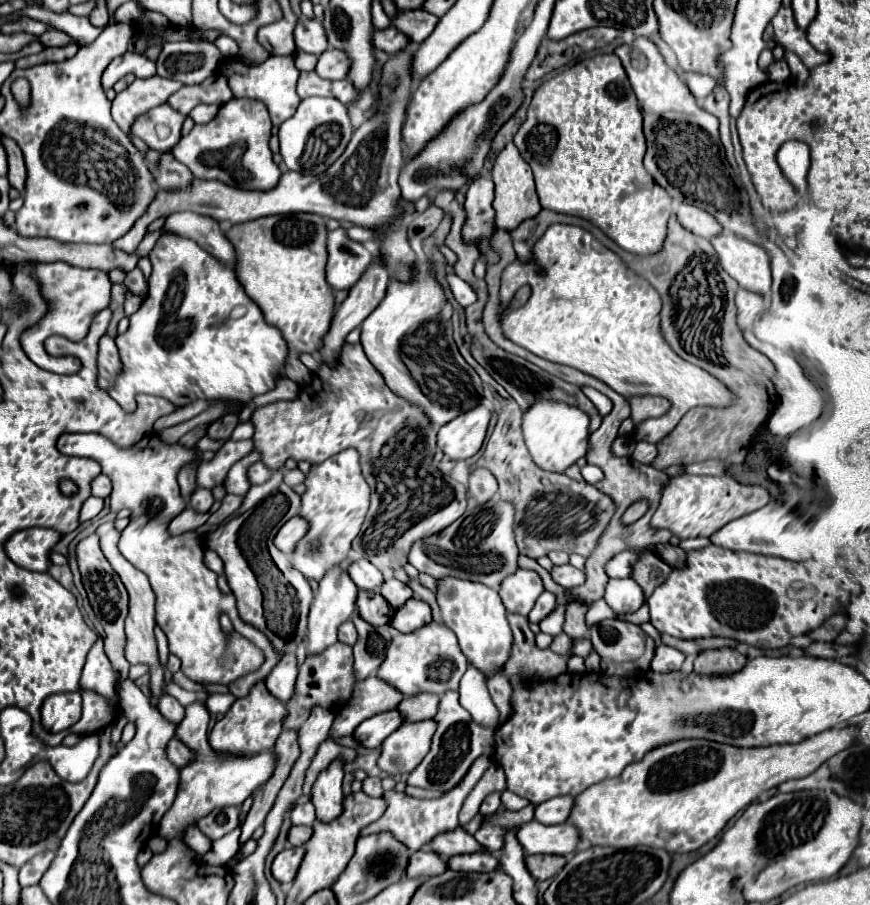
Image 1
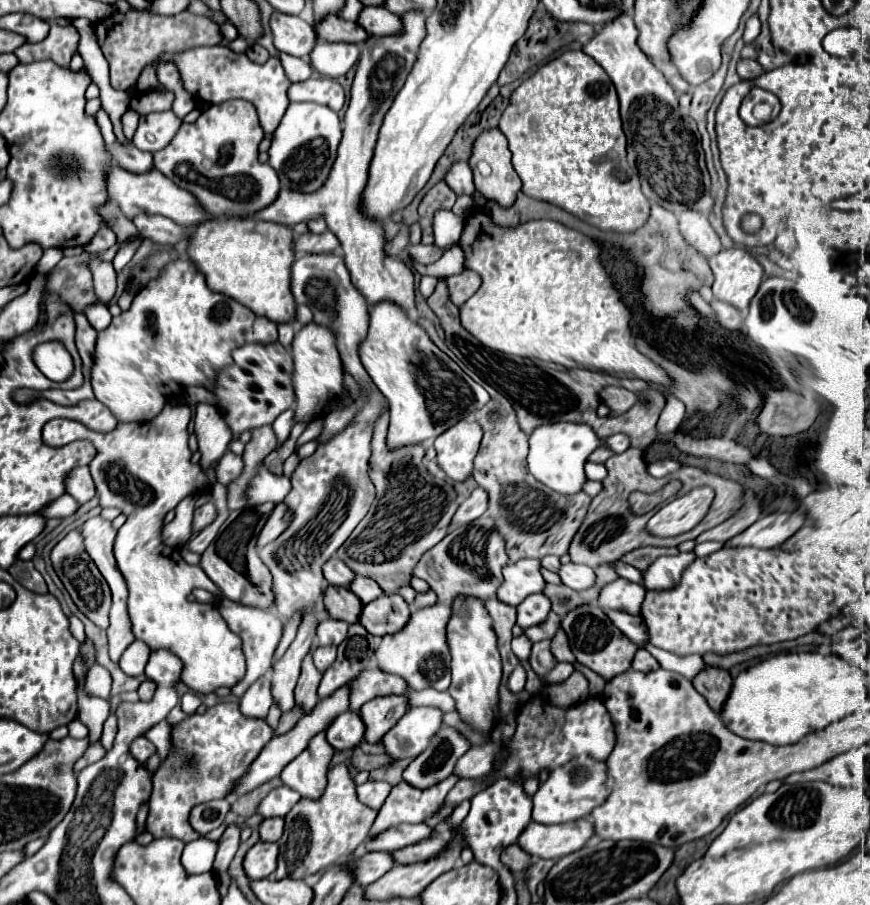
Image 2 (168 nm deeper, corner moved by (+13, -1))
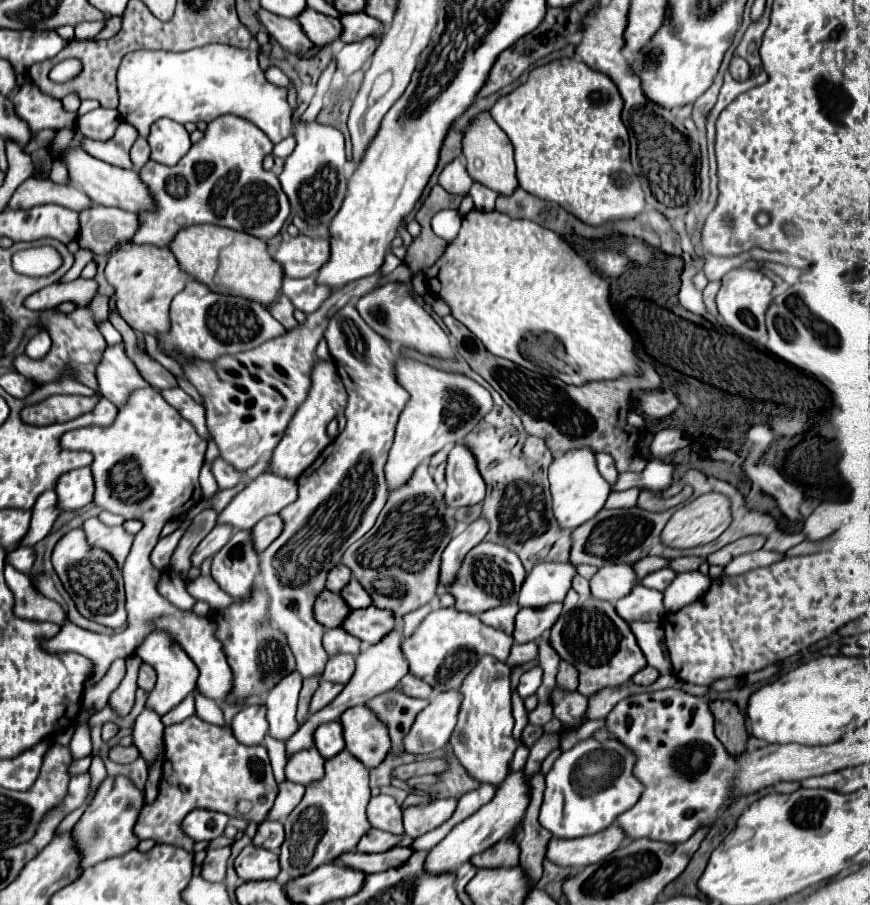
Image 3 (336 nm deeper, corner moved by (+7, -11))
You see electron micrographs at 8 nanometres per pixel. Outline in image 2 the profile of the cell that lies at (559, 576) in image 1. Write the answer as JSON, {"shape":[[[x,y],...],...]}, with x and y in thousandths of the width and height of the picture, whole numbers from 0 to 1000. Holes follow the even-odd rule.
{"shape":[[[653,622],[653,624],[646,624],[641,631],[641,638],[644,642],[655,649],[655,651],[676,651],[680,644],[683,644],[683,631],[674,624],[660,624],[660,622]]]}

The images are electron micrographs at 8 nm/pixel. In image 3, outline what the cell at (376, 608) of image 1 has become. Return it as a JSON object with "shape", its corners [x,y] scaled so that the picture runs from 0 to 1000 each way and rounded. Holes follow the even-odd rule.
{"shape":[[[370,653],[368,660],[363,660],[363,671],[361,671],[361,680],[363,686],[372,693],[391,693],[391,688],[398,684],[400,680],[400,669],[393,664],[391,657],[382,655],[382,653]]]}

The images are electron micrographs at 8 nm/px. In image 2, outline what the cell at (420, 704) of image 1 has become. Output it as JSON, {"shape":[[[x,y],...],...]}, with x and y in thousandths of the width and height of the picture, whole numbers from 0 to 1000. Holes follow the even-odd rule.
{"shape":[[[467,768],[432,770],[416,779],[414,792],[421,799],[421,819],[434,821],[439,812],[457,799],[471,783]]]}

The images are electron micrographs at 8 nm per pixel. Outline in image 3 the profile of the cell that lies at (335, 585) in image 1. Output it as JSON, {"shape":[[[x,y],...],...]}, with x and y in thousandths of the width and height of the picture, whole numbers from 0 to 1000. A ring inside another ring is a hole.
{"shape":[[[343,741],[329,746],[306,770],[306,794],[308,794],[308,812],[329,819],[343,806],[340,797],[340,777],[347,759],[347,746]]]}

